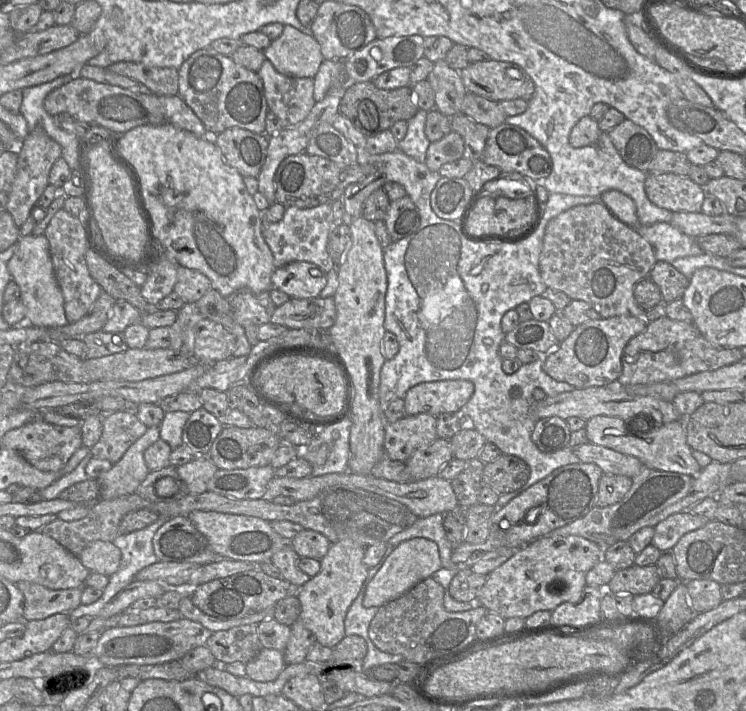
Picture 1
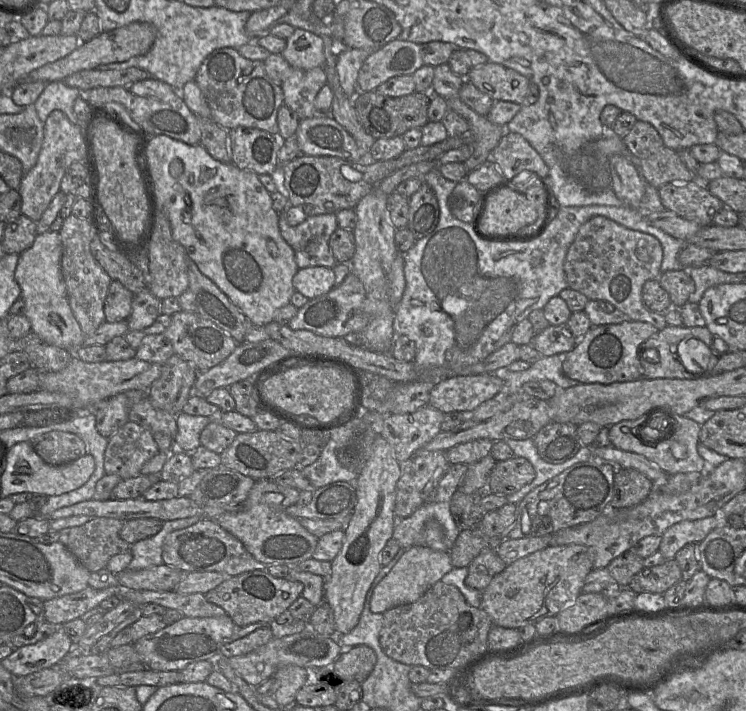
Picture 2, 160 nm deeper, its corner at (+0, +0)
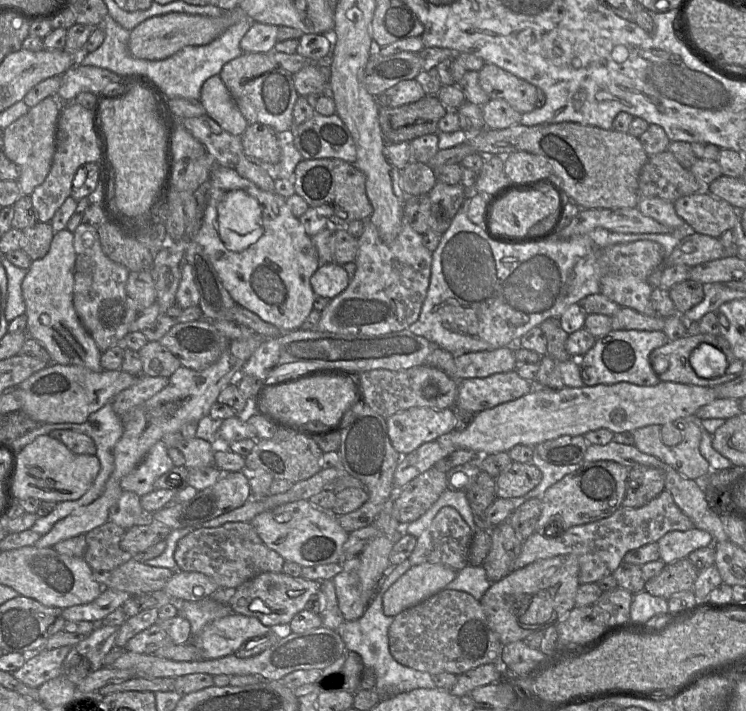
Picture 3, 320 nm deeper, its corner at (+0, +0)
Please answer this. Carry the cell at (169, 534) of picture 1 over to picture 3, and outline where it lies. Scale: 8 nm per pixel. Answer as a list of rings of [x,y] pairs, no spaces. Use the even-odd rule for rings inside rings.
[[[228,522],[218,527],[201,528],[181,538],[174,552],[178,570],[201,572],[213,579],[219,587],[234,588],[263,572],[282,572],[284,558],[269,548],[250,522]]]

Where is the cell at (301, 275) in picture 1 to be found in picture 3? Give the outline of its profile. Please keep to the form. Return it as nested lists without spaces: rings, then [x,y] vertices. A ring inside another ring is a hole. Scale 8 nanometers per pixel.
[[[334,262],[321,264],[310,278],[314,293],[332,299],[342,293],[350,283],[347,271]]]

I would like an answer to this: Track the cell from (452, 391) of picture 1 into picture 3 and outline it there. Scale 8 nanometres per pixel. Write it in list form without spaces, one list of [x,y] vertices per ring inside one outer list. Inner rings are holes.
[[[512,370],[485,378],[458,381],[455,406],[478,413],[518,399],[530,392],[530,382],[521,378],[515,370]]]

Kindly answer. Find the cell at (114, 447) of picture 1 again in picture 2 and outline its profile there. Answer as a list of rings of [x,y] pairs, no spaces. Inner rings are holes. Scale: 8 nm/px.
[[[128,421],[108,438],[104,453],[106,474],[116,474],[121,479],[130,479],[141,475],[143,465],[159,452],[153,434],[141,425]]]

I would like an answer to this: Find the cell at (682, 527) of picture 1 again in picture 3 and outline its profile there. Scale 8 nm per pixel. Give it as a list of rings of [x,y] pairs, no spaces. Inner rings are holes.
[[[692,528],[687,531],[670,531],[657,542],[660,547],[660,559],[669,564],[687,558],[692,551],[717,541],[708,531]]]

